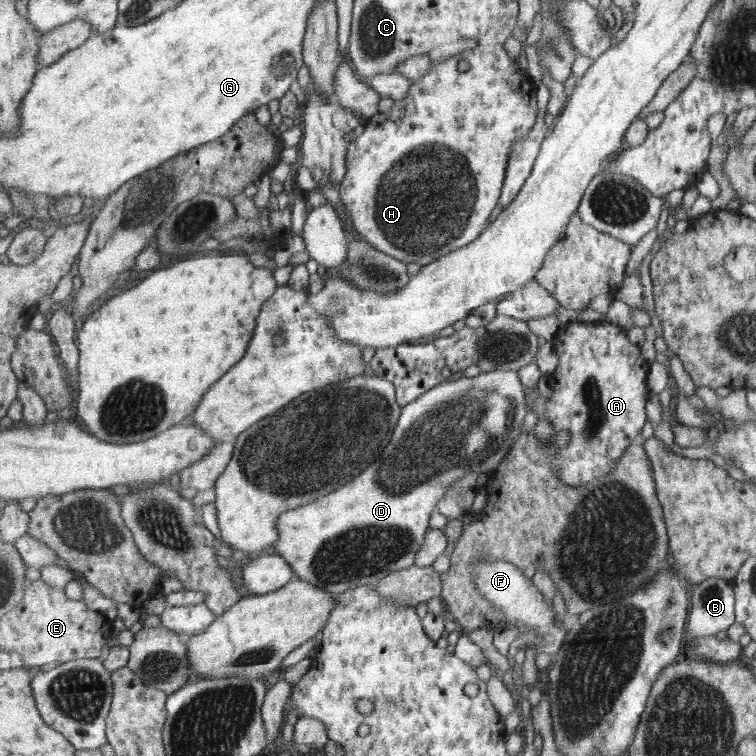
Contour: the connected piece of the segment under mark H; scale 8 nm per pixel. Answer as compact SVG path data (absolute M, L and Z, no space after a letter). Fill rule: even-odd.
M494 34L493 36L487 36L484 41L477 42L472 49L445 58L443 62L433 62L431 70L423 78L413 81L413 86L411 86L407 97L395 102L391 111L378 113L368 119L363 133L352 142L347 154L347 175L339 189L339 195L350 214L350 220L355 226L355 230L362 235L366 242L375 246L376 250L409 264L414 262L421 266L430 265L441 257L446 257L450 253L455 253L465 246L471 245L491 223L489 218L491 218L495 207L500 204L502 197L503 186L506 181L506 168L511 160L510 154L513 153L514 142L518 142L520 138L524 138L531 133L535 122L537 122L537 116L539 116L537 114L539 112L537 85L526 74L519 75L514 72L513 60L509 58L507 50L503 48L503 43L504 40L501 40L501 36ZM463 60L469 63L470 68L461 73L459 64Z

